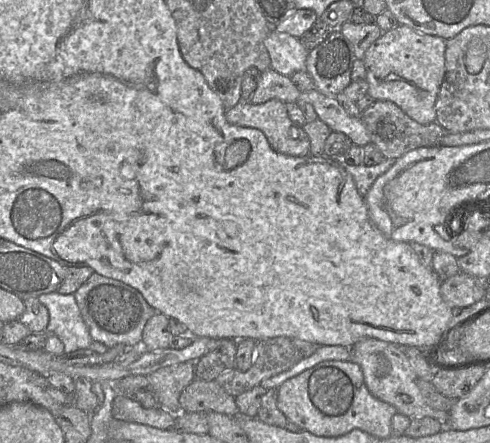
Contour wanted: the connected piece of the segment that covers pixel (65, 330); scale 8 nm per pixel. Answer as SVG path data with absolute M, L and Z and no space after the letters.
M55 291L40 295L38 300L49 312L45 333L55 335L63 342L64 353L91 349L103 354L109 349L92 339L73 294L60 294Z

